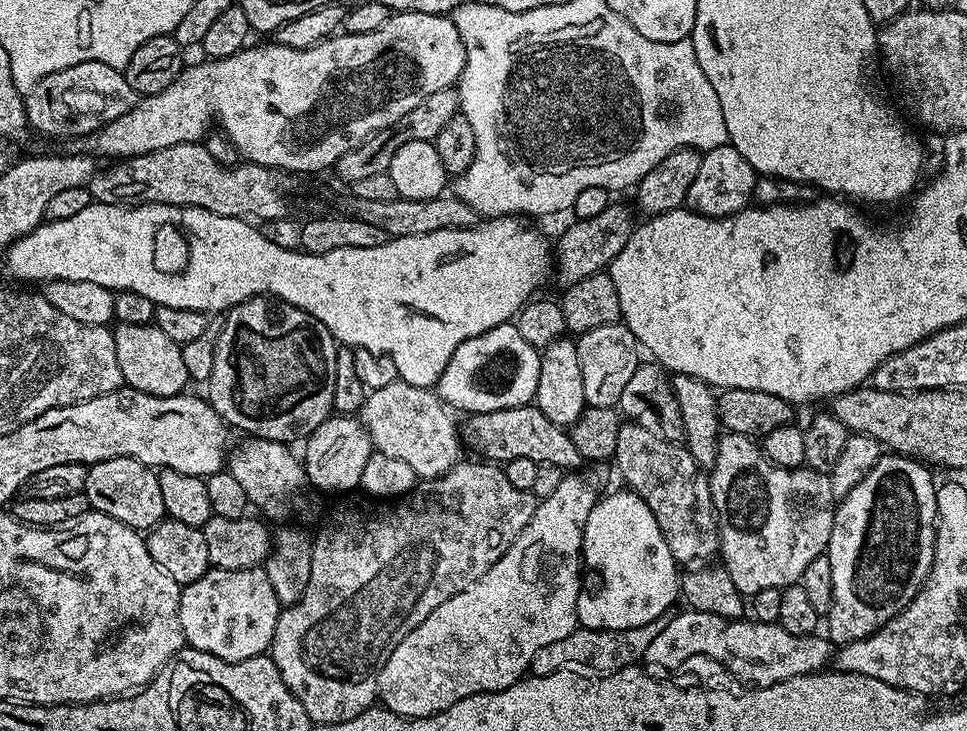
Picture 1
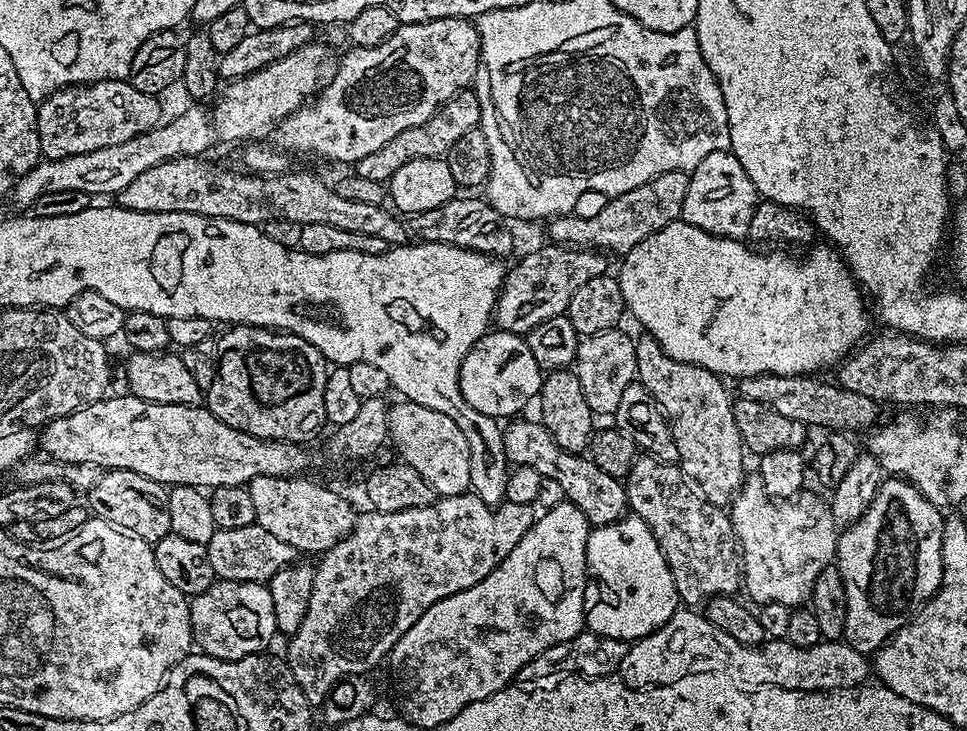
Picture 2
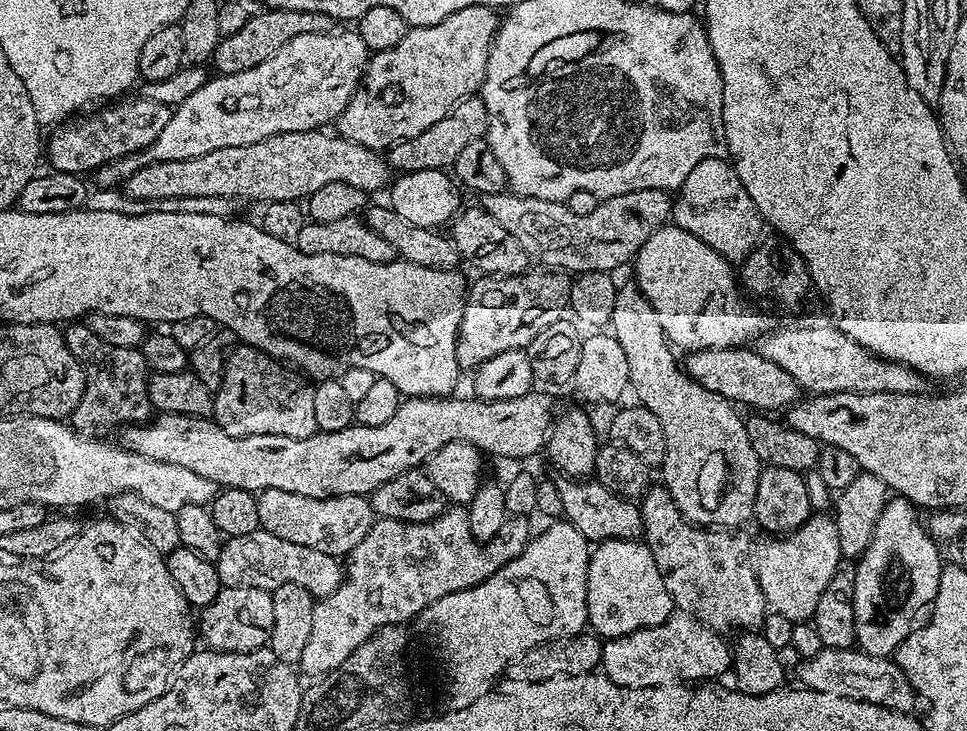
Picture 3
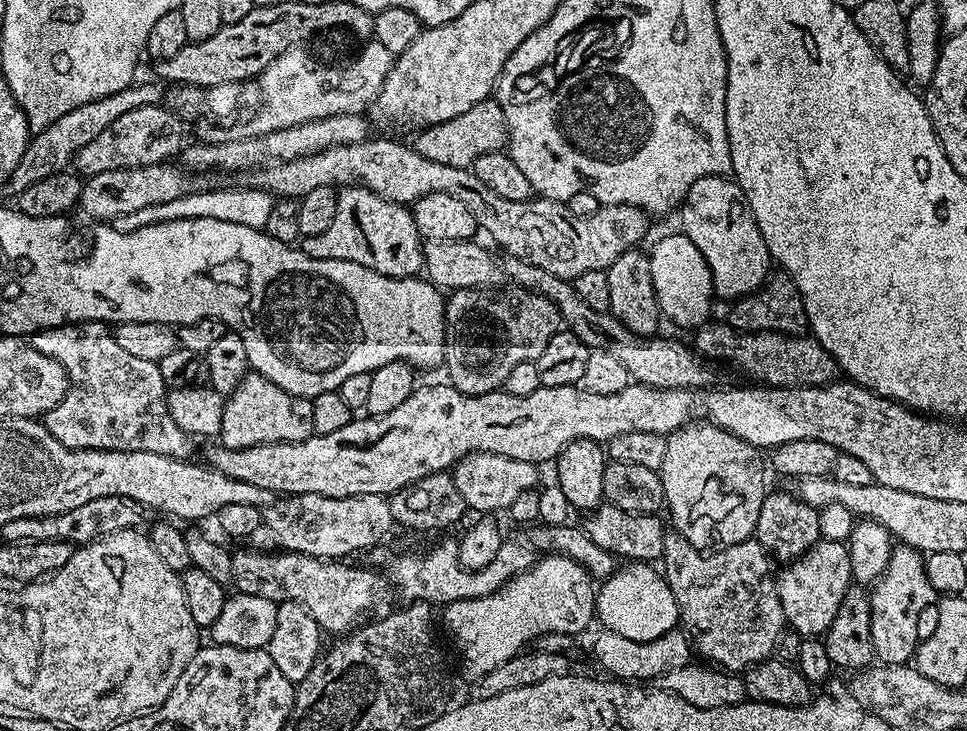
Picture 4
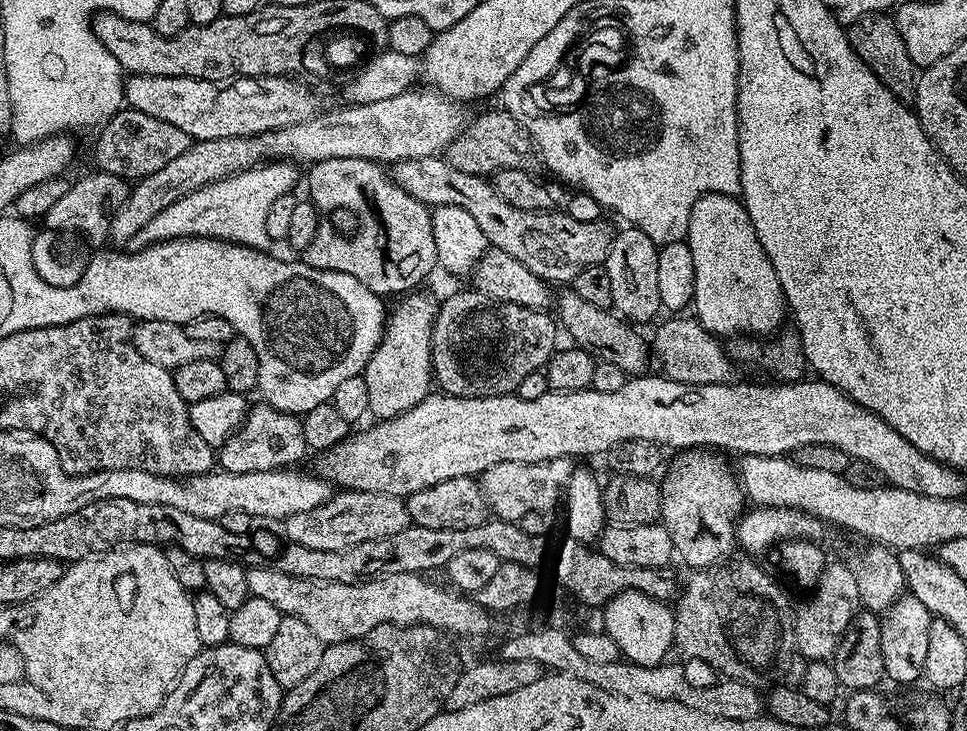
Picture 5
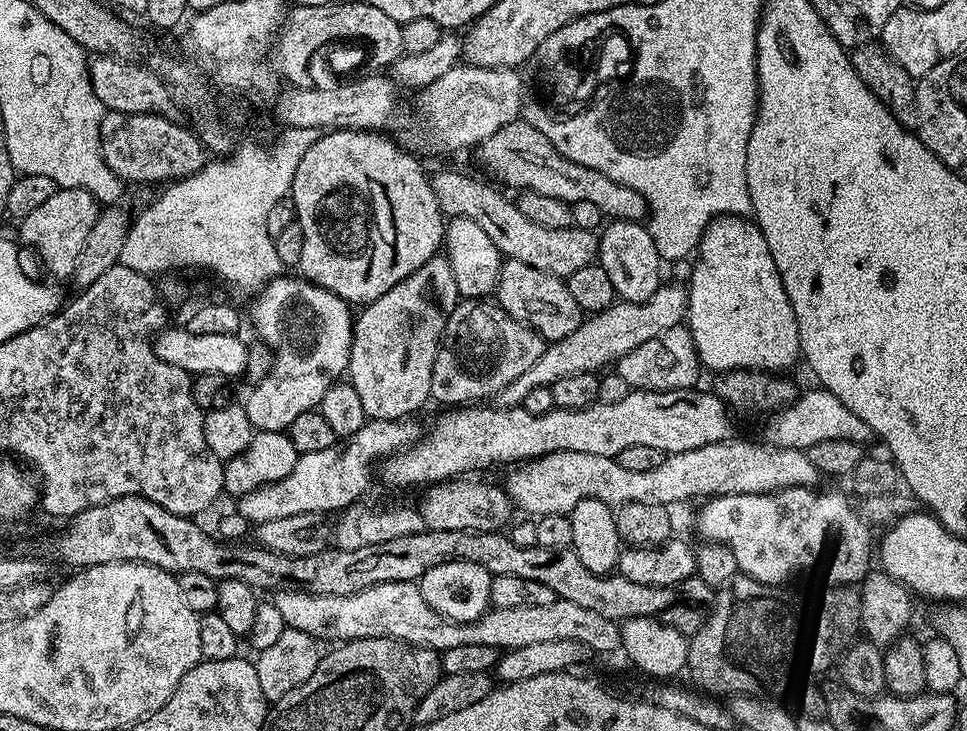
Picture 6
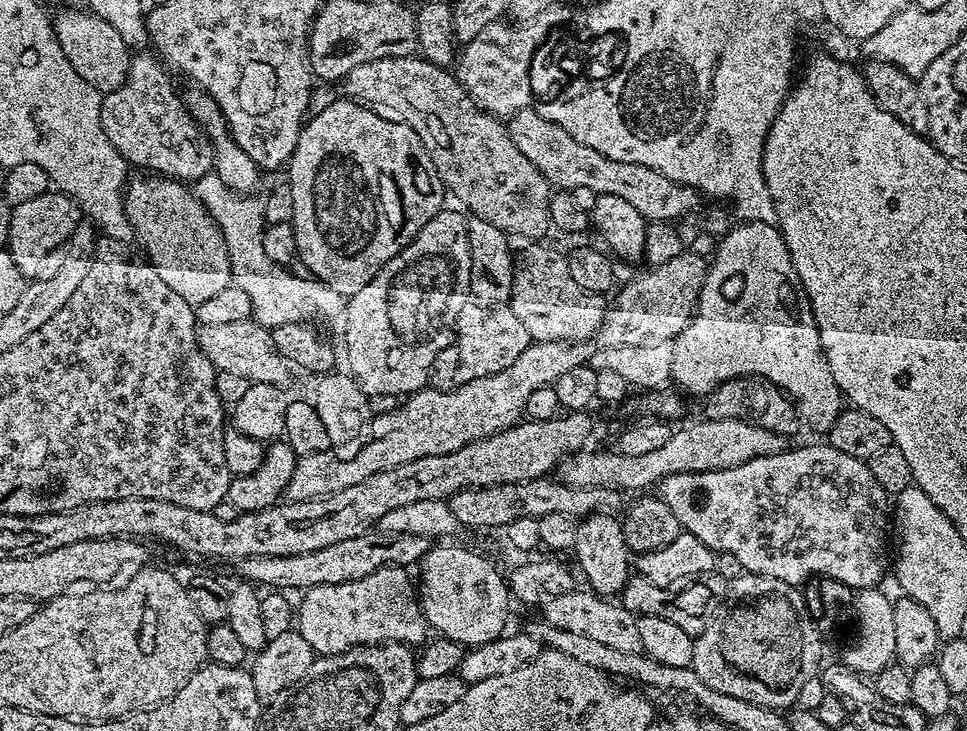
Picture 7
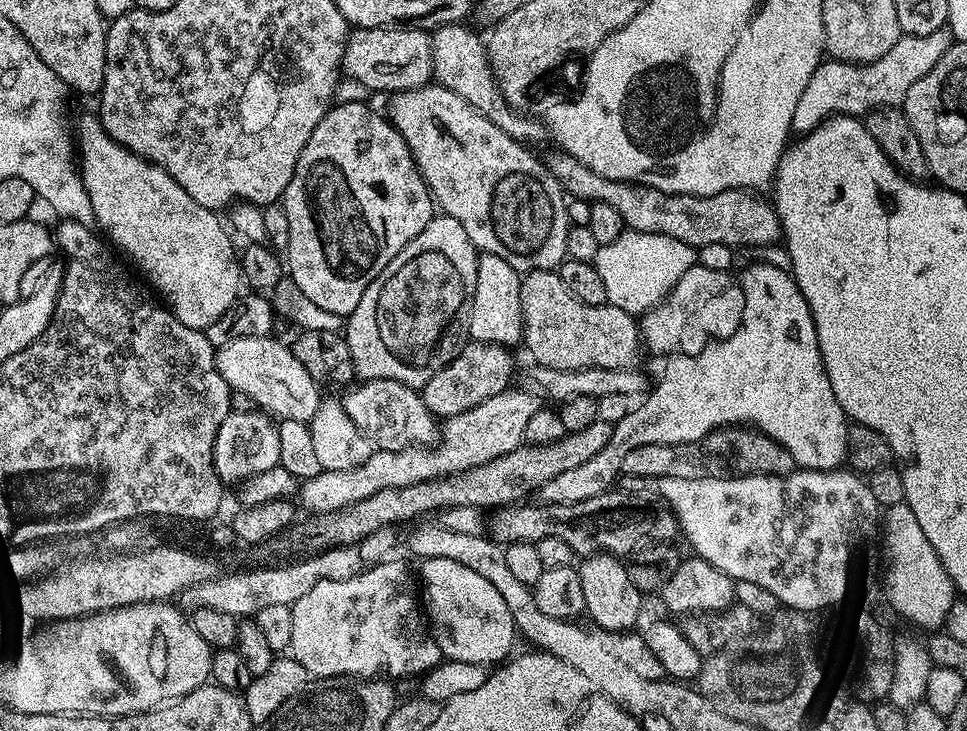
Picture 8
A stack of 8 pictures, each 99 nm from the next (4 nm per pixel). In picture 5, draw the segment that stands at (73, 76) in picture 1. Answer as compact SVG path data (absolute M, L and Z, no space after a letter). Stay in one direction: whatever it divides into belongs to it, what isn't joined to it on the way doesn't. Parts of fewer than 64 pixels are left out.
M131 110L117 112L99 132L100 137L96 140L95 167L99 171L122 176L129 182L136 182L141 177L162 169L162 166L173 161L193 143L192 137L182 134L178 126L158 122L158 118L150 118L146 114Z

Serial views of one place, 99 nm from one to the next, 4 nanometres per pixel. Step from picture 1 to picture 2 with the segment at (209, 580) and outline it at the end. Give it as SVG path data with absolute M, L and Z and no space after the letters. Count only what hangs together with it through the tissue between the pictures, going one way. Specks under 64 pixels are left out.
M217 580L202 594L191 597L190 622L195 647L203 655L219 660L237 660L254 656L278 636L274 622L274 602L267 583Z

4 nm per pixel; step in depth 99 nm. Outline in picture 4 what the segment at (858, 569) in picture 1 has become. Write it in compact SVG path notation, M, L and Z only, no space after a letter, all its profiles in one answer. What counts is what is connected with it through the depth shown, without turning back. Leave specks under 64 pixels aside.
M908 544L893 547L890 562L879 580L870 588L872 609L870 610L870 638L875 659L882 664L908 664L916 655L916 646L921 639L920 612L933 607L938 593L927 580L925 557Z

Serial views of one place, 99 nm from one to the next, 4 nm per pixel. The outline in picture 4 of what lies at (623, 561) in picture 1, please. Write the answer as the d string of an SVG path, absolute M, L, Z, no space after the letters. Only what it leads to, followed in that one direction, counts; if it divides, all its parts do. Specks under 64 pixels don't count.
M628 562L617 567L601 583L604 585L599 585L596 616L607 631L622 634L622 638L630 638L634 642L650 642L677 627L680 618L678 602L663 575L652 568L655 567L648 562Z

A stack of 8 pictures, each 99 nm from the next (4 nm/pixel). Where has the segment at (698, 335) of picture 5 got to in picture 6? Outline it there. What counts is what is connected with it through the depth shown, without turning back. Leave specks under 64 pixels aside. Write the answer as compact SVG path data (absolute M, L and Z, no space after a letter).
M677 326L670 330L662 330L658 338L650 338L650 342L642 342L638 350L630 350L622 359L615 361L614 371L626 378L629 389L645 392L669 392L679 388L697 387L702 365L700 355L694 346L694 338L687 327Z

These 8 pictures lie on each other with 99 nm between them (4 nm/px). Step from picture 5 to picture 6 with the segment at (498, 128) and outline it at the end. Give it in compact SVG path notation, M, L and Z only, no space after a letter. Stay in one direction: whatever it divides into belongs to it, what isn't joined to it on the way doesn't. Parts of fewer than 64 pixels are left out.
M523 118L511 120L498 130L498 134L490 134L490 138L478 145L479 152L481 166L489 172L489 177L497 176L501 185L509 184L515 190L529 188L570 205L574 202L594 202L594 206L612 220L640 222L647 217L648 204L638 190L630 190L630 186L622 186L614 182L614 178L606 178L606 174L566 158L553 146L550 138L542 134L542 130Z

